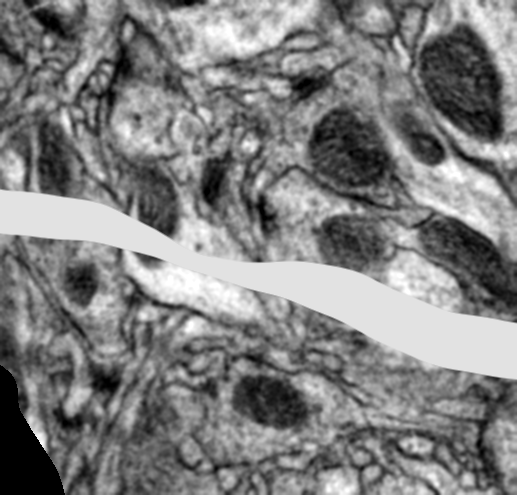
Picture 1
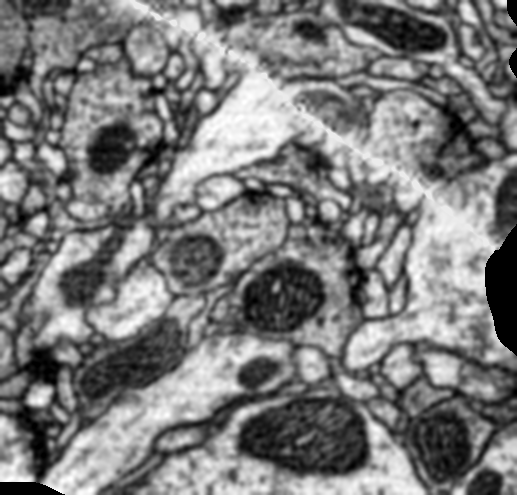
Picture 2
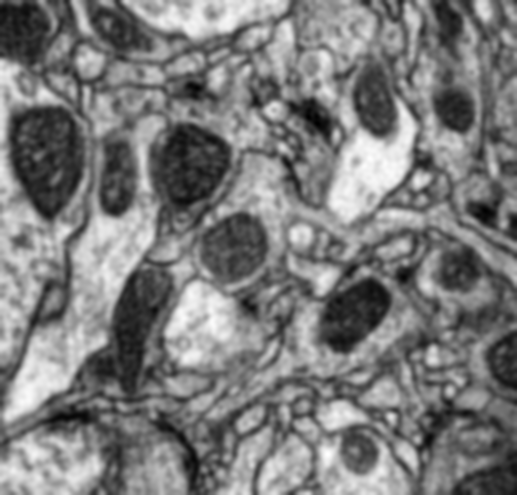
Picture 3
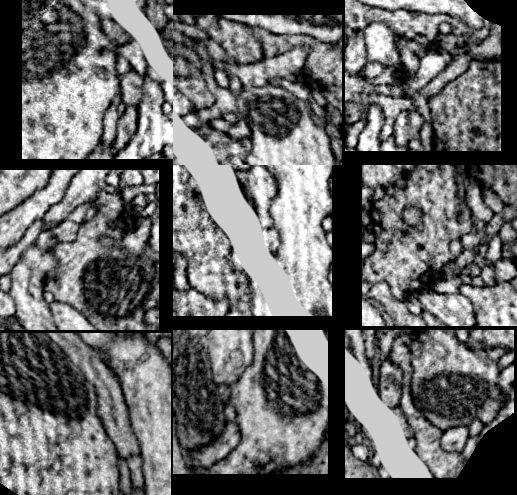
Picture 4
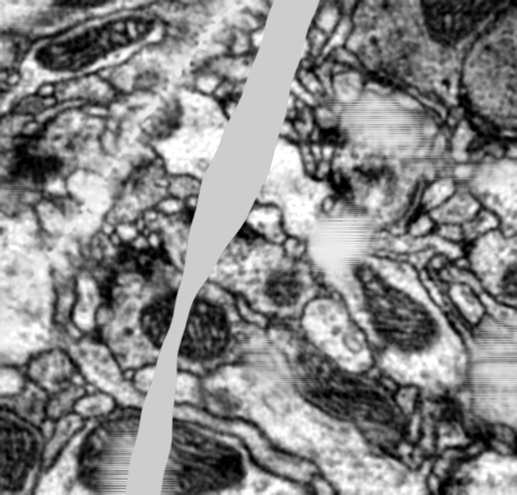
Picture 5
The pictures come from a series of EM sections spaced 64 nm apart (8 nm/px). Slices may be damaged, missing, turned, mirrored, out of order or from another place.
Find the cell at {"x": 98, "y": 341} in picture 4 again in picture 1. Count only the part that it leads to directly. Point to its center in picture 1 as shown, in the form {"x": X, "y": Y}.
{"x": 398, "y": 89}

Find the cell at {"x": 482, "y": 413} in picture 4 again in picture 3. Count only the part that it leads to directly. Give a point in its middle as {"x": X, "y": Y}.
{"x": 290, "y": 465}

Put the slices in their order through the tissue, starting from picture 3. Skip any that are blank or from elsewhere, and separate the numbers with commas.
3, 1, 2, 5, 4

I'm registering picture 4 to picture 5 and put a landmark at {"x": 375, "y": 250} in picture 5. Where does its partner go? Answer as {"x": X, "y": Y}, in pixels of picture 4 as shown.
{"x": 371, "y": 300}

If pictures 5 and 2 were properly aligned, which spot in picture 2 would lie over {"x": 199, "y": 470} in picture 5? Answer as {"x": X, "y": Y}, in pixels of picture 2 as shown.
{"x": 282, "y": 441}

